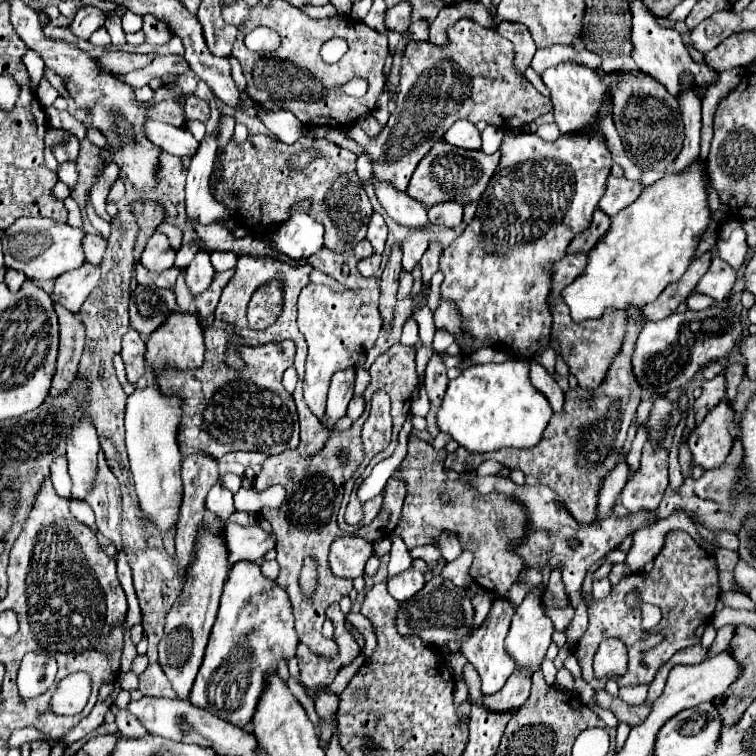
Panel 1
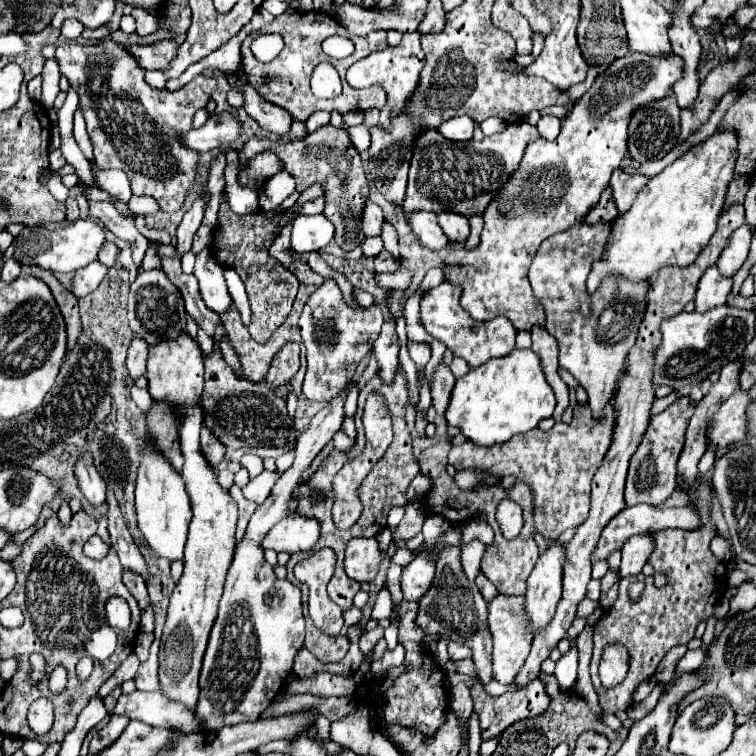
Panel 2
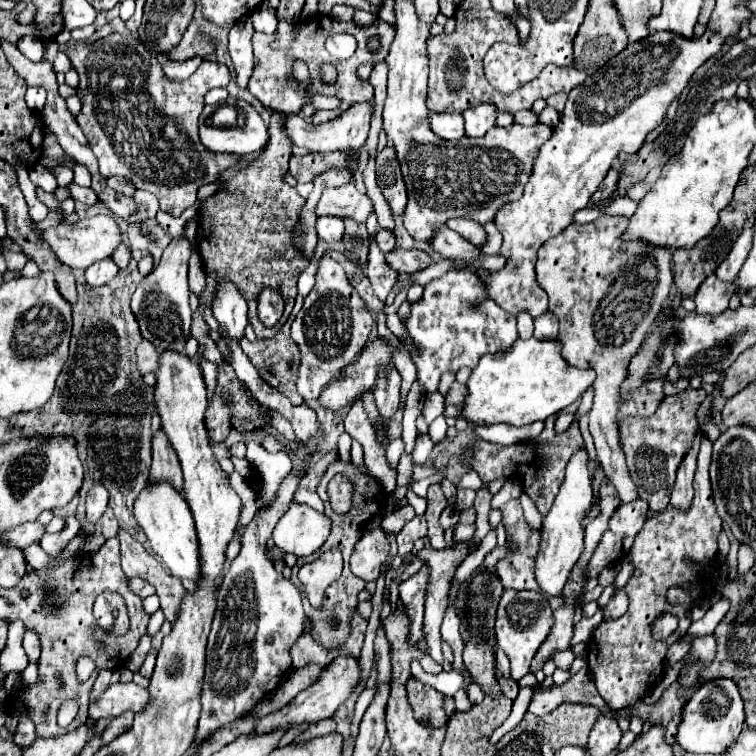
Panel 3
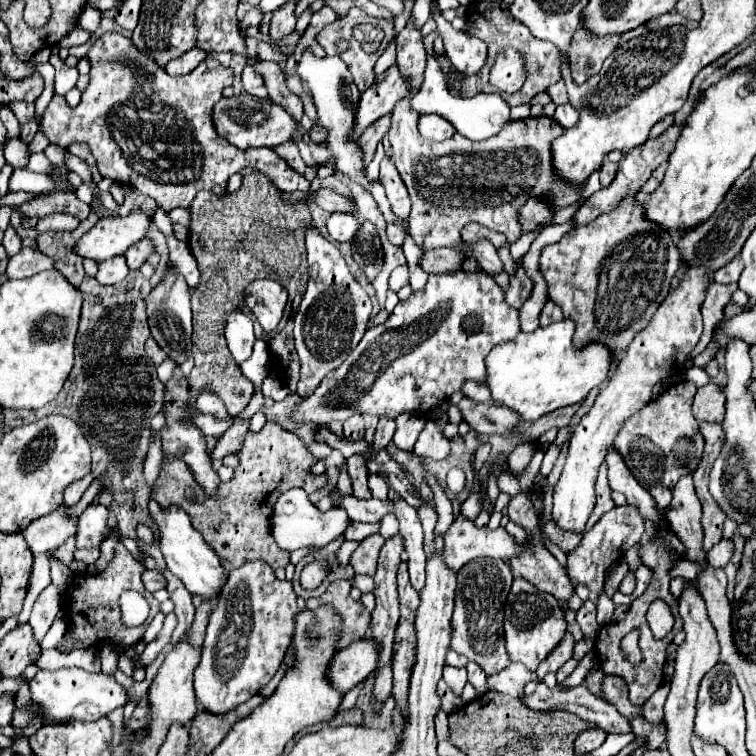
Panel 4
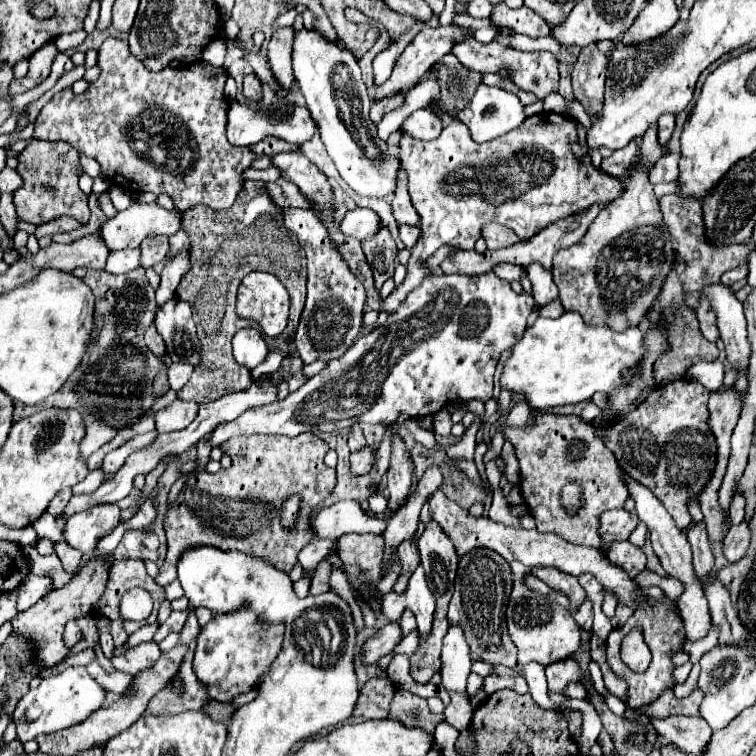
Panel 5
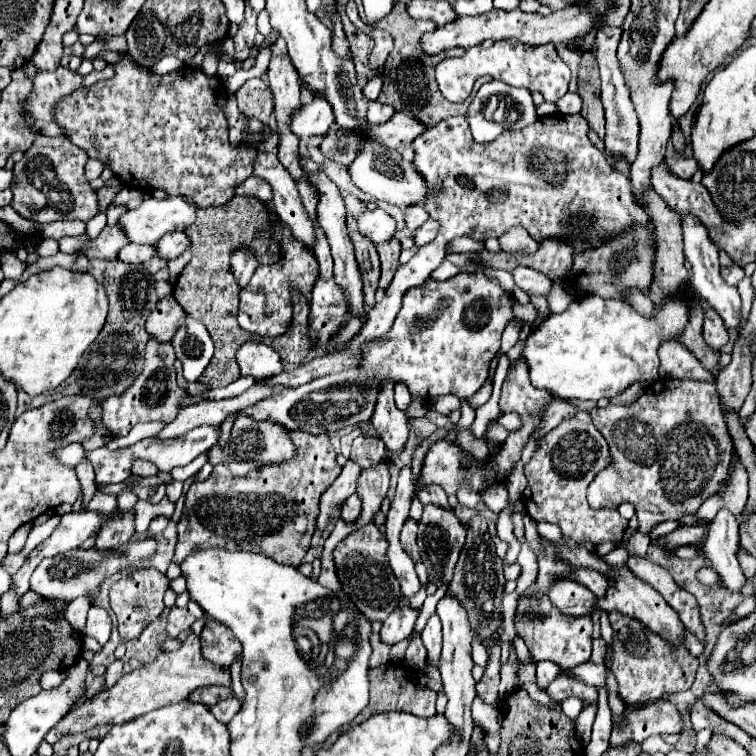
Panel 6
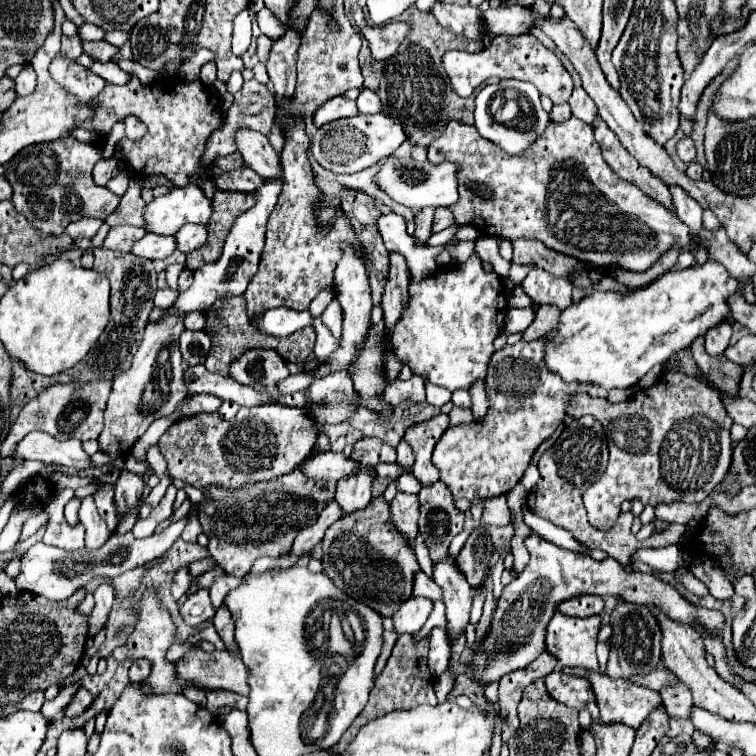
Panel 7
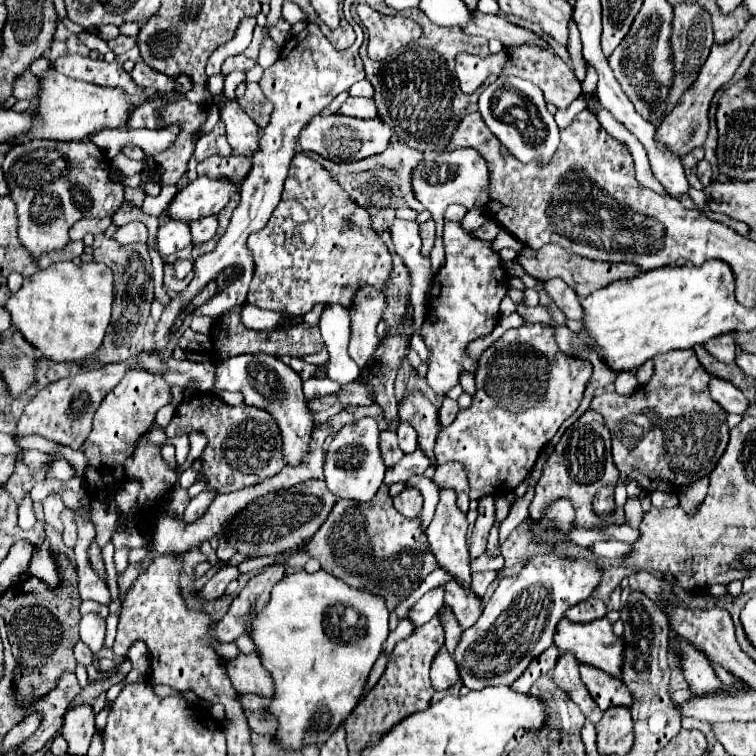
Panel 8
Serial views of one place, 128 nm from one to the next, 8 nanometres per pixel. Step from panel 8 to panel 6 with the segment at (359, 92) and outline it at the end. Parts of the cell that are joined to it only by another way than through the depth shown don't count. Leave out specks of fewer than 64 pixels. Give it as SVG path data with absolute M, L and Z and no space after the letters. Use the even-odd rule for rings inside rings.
M370 100L368 102L368 122L370 124L384 124L386 120L390 120L394 116L394 108L392 106L386 106L386 104L380 104L376 100Z

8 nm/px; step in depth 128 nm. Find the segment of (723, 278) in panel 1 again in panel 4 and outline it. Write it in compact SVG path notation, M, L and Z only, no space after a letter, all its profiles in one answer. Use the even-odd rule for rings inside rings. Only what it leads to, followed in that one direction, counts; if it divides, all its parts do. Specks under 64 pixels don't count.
M710 282L706 288L706 298L702 304L702 318L704 318L704 332L700 342L696 344L693 351L687 356L686 361L691 360L704 351L704 348L710 344L712 338L712 328L722 320L724 316L724 306L730 302L734 290L738 284L716 284Z

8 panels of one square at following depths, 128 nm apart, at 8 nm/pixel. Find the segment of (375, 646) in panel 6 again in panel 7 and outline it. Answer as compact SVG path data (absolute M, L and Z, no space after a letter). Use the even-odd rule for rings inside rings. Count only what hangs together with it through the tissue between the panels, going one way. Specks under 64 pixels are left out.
M386 618L382 624L384 624L384 632L382 632L382 654L376 660L376 674L382 672L386 660L390 658L390 652L392 652L394 644L396 644L396 638L398 638L396 632L394 632L394 628L392 628L392 620L390 618Z

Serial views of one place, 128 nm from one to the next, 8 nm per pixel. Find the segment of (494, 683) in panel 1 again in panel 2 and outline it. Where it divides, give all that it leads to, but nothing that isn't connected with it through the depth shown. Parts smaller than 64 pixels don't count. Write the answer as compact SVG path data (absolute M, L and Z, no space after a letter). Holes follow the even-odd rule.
M498 594L496 600L488 606L488 630L492 634L492 678L500 684L510 684L512 676L520 670L520 664L524 664L532 640L524 636L524 614L520 612L524 608L524 596L504 596ZM448 642L448 652L450 652L452 660L462 660L462 658L472 656L472 650L468 646L464 646L464 644L458 644L458 642Z

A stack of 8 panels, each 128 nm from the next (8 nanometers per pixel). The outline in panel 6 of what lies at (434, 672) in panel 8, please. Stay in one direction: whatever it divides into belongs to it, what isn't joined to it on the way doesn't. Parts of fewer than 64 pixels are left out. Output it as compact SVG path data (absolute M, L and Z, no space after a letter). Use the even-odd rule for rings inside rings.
M432 614L426 622L426 628L422 630L422 642L428 650L428 666L436 666L436 660L440 660L440 644L442 644L440 618L436 614Z

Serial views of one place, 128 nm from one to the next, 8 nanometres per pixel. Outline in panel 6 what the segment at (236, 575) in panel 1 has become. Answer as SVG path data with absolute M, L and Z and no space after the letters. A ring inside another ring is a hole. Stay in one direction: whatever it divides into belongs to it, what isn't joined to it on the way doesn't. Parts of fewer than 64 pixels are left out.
M208 620L208 624L200 634L200 644L204 660L222 668L230 668L234 660L242 656L240 640L236 640L230 628L226 628L216 620Z

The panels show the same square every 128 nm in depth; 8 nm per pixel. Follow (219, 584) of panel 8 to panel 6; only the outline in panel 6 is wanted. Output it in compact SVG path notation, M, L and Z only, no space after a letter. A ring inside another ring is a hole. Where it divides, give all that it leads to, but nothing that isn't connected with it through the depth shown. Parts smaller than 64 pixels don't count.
M192 600L188 602L186 608L172 608L168 614L168 626L166 626L168 638L176 638L182 630L190 630L190 626L202 616L204 614L200 612L200 606L192 604Z

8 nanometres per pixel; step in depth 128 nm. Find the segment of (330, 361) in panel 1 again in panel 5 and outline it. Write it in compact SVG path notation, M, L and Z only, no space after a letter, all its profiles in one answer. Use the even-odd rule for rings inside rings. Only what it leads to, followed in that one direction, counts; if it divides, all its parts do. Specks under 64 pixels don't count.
M286 208L284 222L298 236L308 260L308 296L294 336L296 350L304 364L312 364L316 360L330 362L342 358L344 352L354 344L362 328L366 290L362 288L360 280L352 276L352 270L344 262L338 246L332 244L324 224L318 220L318 216L314 216L314 212Z

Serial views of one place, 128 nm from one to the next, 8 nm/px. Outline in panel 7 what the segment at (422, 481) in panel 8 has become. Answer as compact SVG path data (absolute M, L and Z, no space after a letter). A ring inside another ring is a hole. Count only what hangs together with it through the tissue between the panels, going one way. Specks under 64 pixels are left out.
M420 534L416 536L414 550L416 550L416 560L418 560L418 564L420 564L420 570L426 572L426 574L432 578L432 560L430 560L430 556L428 556L428 548L426 548L426 544L424 544L424 540L422 540Z

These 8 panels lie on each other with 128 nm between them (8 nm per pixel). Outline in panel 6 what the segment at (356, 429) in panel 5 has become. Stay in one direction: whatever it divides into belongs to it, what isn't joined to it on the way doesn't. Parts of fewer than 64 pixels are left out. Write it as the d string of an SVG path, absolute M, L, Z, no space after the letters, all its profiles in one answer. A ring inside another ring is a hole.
M358 436L352 442L352 456L350 460L354 460L356 464L360 464L362 468L372 468L380 462L384 462L384 442L380 438L372 438L372 436Z

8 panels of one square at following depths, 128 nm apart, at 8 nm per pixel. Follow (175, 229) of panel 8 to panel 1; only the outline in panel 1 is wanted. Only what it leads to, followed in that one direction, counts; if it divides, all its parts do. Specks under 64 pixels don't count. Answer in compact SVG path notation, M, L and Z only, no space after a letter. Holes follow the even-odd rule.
M86 262L80 268L58 276L54 280L54 290L50 292L50 298L52 302L62 304L66 310L78 314L80 306L84 304L92 288L96 288L98 280L100 280L100 268Z

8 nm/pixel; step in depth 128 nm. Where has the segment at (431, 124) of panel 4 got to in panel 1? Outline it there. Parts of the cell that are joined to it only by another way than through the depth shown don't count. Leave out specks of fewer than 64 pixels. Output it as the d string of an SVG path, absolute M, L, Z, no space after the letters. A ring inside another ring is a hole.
M460 120L460 122L452 124L452 128L446 132L444 140L456 148L466 148L466 150L480 150L480 144L482 144L478 128L468 120Z

